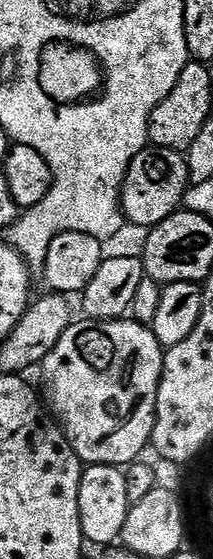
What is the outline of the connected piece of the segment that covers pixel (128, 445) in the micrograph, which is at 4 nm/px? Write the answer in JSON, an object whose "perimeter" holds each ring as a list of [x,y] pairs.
{"perimeter":[[[129,317],[98,322],[85,319],[80,322],[72,322],[41,363],[43,399],[83,464],[126,467],[134,464],[143,455],[145,447],[150,446],[165,350],[150,326],[139,324]]]}

